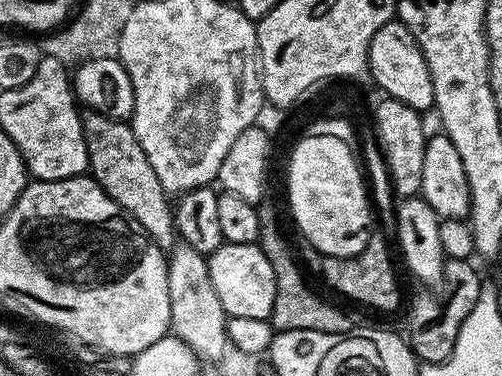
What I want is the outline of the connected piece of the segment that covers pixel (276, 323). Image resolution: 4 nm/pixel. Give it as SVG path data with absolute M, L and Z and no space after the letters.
M270 198L263 199L257 205L260 218L260 234L258 235L258 247L264 250L268 263L272 265L272 274L276 274L276 298L272 302L272 314L269 323L274 330L320 330L320 334L344 334L354 331L355 321L350 321L350 316L342 308L321 300L312 289L306 285L298 264L294 261L294 252L290 249L288 241L282 237L278 229L278 212Z

